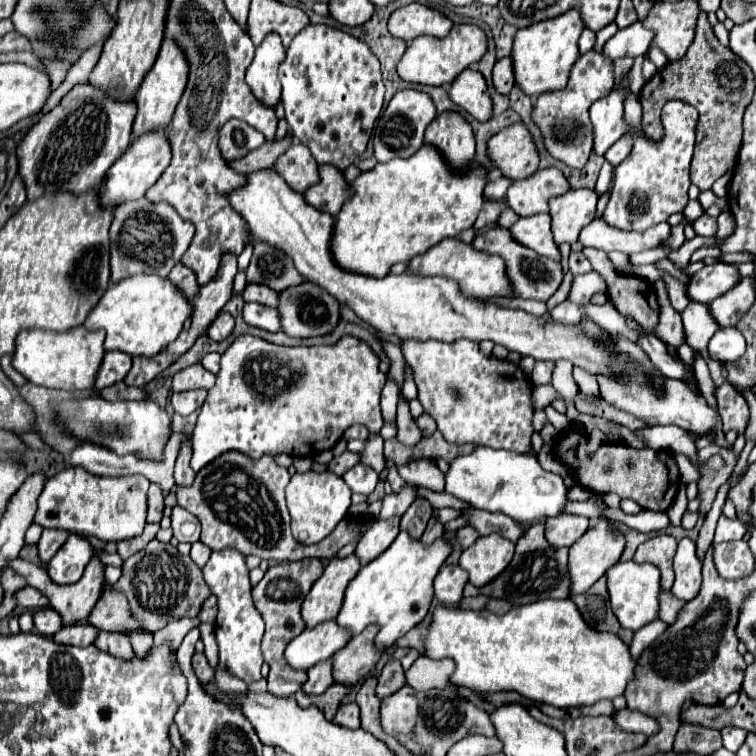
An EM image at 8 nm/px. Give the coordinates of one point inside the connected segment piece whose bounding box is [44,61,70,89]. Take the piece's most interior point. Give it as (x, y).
(56, 69)

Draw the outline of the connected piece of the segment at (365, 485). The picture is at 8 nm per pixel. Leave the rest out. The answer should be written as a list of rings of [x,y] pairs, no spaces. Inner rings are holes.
[[[358,463],[354,465],[350,471],[346,471],[344,475],[344,481],[346,485],[352,489],[352,493],[364,493],[364,495],[370,495],[378,483],[378,473],[374,469],[370,469],[368,465],[364,463]]]

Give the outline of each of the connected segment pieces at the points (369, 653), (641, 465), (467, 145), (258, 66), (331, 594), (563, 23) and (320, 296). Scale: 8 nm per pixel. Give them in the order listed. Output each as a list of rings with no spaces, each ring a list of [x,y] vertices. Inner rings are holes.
[[[366,627],[360,635],[352,637],[346,647],[342,647],[332,657],[332,677],[334,683],[344,687],[354,687],[360,683],[378,663],[382,651],[374,647],[374,635],[378,627]]]
[[[578,427],[560,435],[554,451],[554,461],[576,475],[578,485],[594,493],[616,493],[622,499],[632,499],[640,507],[652,511],[666,511],[680,485],[678,463],[672,453],[656,449],[634,449],[624,443],[602,443],[592,455],[588,455],[588,435]]]
[[[456,111],[440,113],[426,129],[426,141],[436,145],[454,169],[474,161],[474,133],[468,121]]]
[[[268,33],[256,47],[256,55],[246,69],[246,83],[266,105],[274,107],[280,99],[278,63],[282,61],[284,45],[278,33]]]
[[[348,555],[344,559],[334,557],[322,577],[312,585],[306,599],[302,601],[302,619],[306,629],[316,627],[322,621],[330,621],[338,615],[346,591],[346,583],[358,573],[360,563],[356,555]]]
[[[570,9],[554,19],[546,19],[542,23],[534,23],[530,27],[518,29],[512,47],[512,63],[514,63],[516,83],[522,87],[526,95],[538,97],[540,93],[566,87],[570,69],[580,55],[578,39],[582,35],[582,29],[584,29],[584,21],[580,11],[576,9]]]
[[[304,281],[300,285],[294,285],[294,287],[280,291],[278,293],[278,313],[280,313],[282,331],[290,337],[326,335],[336,327],[336,323],[340,319],[338,301],[330,293],[326,293],[322,287],[318,287],[310,281]]]

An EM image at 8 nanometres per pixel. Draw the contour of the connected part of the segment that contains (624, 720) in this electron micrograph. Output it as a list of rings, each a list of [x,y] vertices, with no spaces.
[[[620,709],[612,715],[612,721],[624,729],[624,731],[632,731],[632,733],[644,733],[644,735],[654,735],[658,731],[658,723],[648,717],[642,715],[640,711],[632,711],[632,709]]]

